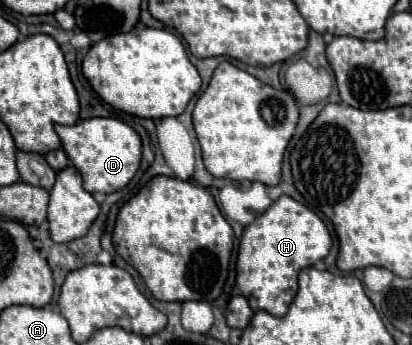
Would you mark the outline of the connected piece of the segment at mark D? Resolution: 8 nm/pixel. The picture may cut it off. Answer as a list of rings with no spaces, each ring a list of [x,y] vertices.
[[[89,118],[79,120],[73,126],[55,124],[55,132],[67,158],[83,176],[83,188],[87,192],[111,194],[111,190],[121,190],[139,170],[141,162],[141,140],[139,134],[117,118]]]

